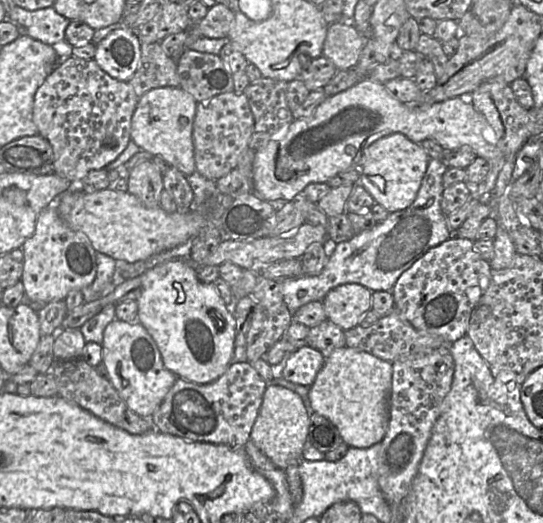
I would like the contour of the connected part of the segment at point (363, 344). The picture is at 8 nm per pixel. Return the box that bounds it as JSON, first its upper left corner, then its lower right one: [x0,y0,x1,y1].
[344,310,451,363]

